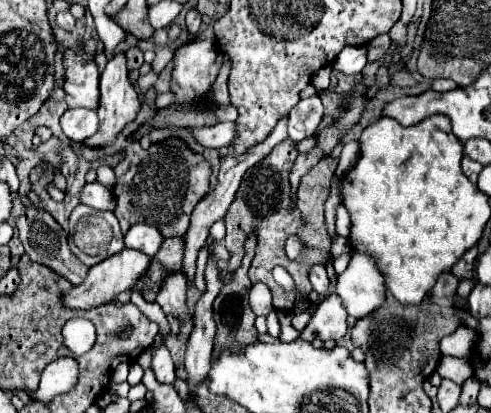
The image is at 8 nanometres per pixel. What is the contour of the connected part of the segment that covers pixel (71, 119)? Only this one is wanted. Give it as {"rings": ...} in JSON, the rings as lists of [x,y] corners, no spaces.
{"rings":[[[85,108],[65,110],[61,116],[61,128],[71,142],[83,142],[97,132],[97,112]]]}

